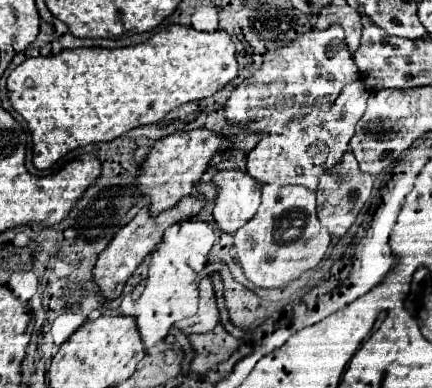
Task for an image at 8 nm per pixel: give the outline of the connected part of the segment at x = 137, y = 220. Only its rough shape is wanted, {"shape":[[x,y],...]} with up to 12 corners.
{"shape":[[181,198],[159,216],[143,206],[95,264],[105,300],[149,256],[169,226],[197,216],[207,200]]}

